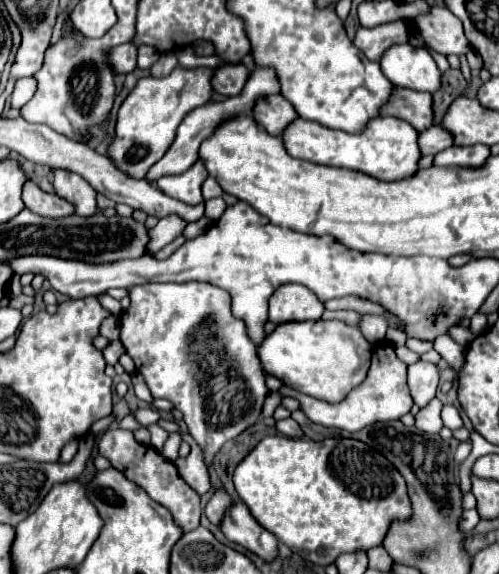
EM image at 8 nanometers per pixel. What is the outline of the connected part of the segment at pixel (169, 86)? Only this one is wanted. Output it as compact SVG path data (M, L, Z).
M174 67L170 75L166 77L142 77L136 87L128 93L122 107L118 109L118 121L116 121L116 139L110 147L112 161L128 175L142 179L148 169L164 157L168 147L176 139L178 123L184 119L184 115L204 103L208 103L212 97L212 69L208 67L196 67L196 69L184 69Z

